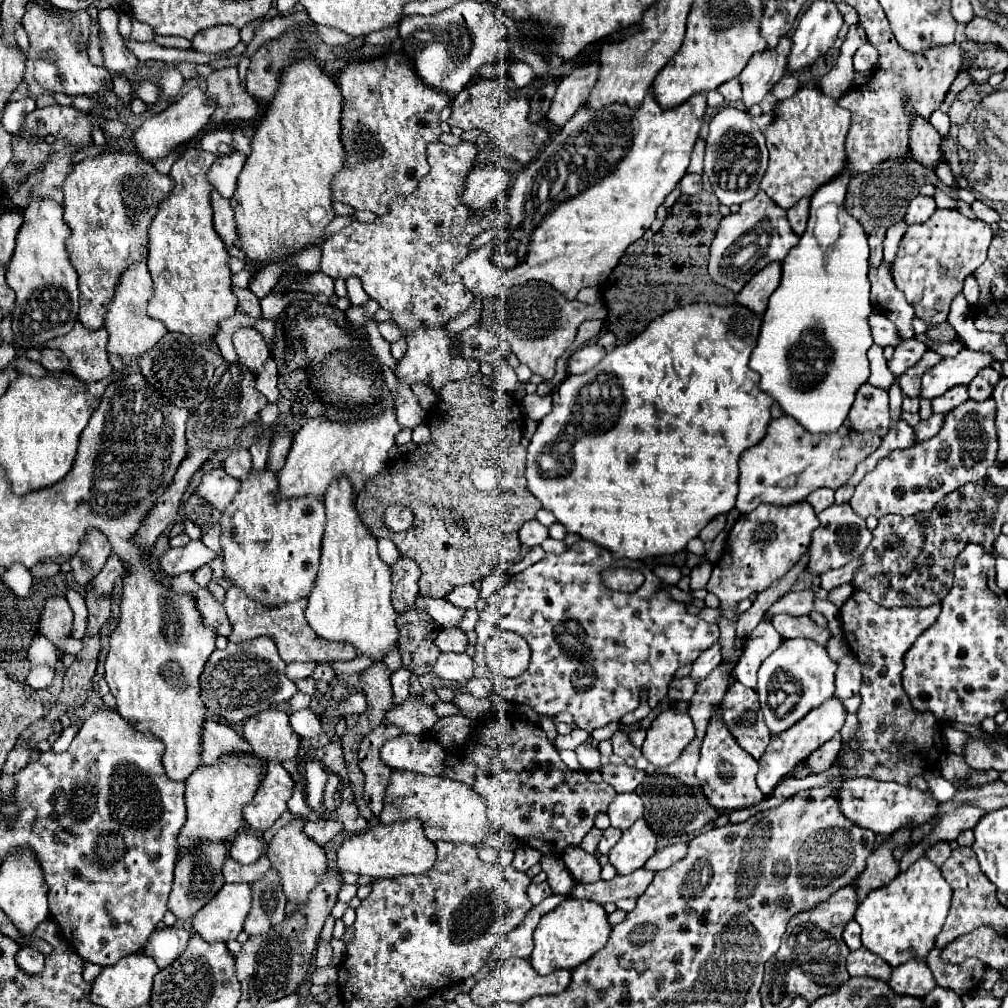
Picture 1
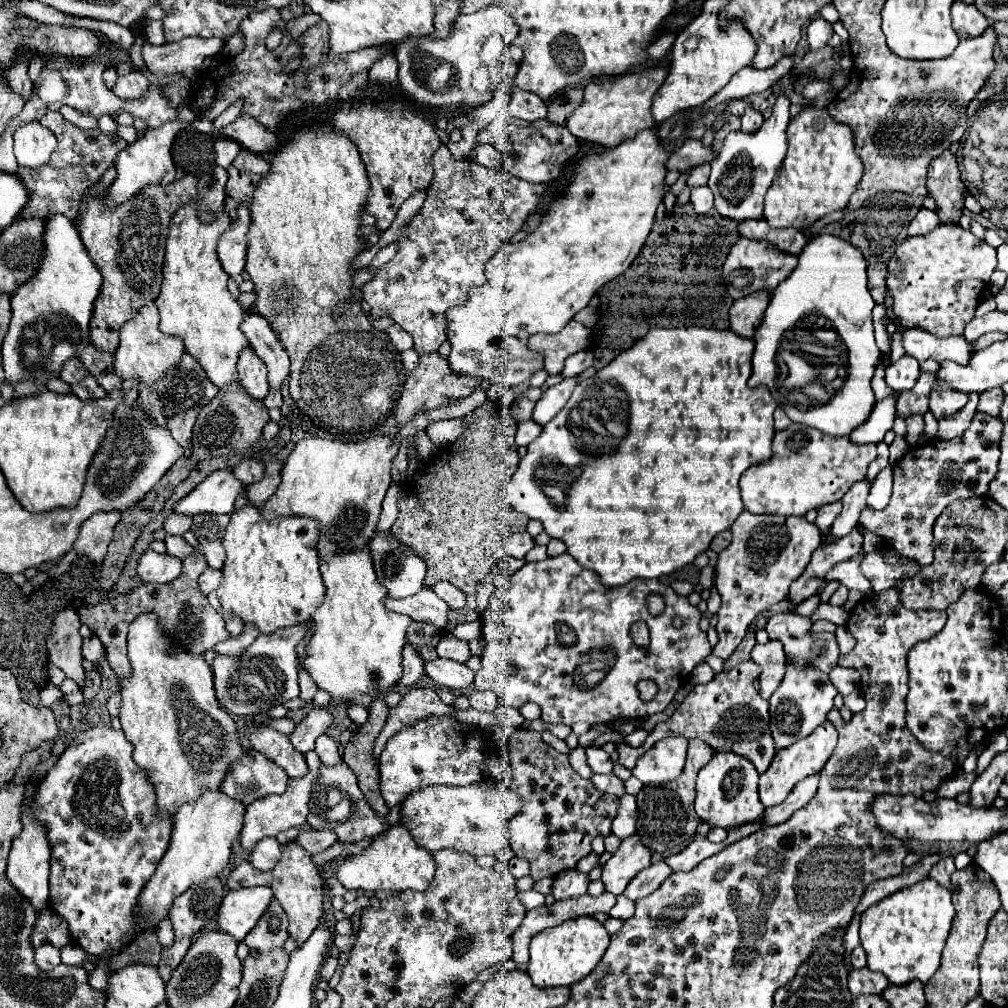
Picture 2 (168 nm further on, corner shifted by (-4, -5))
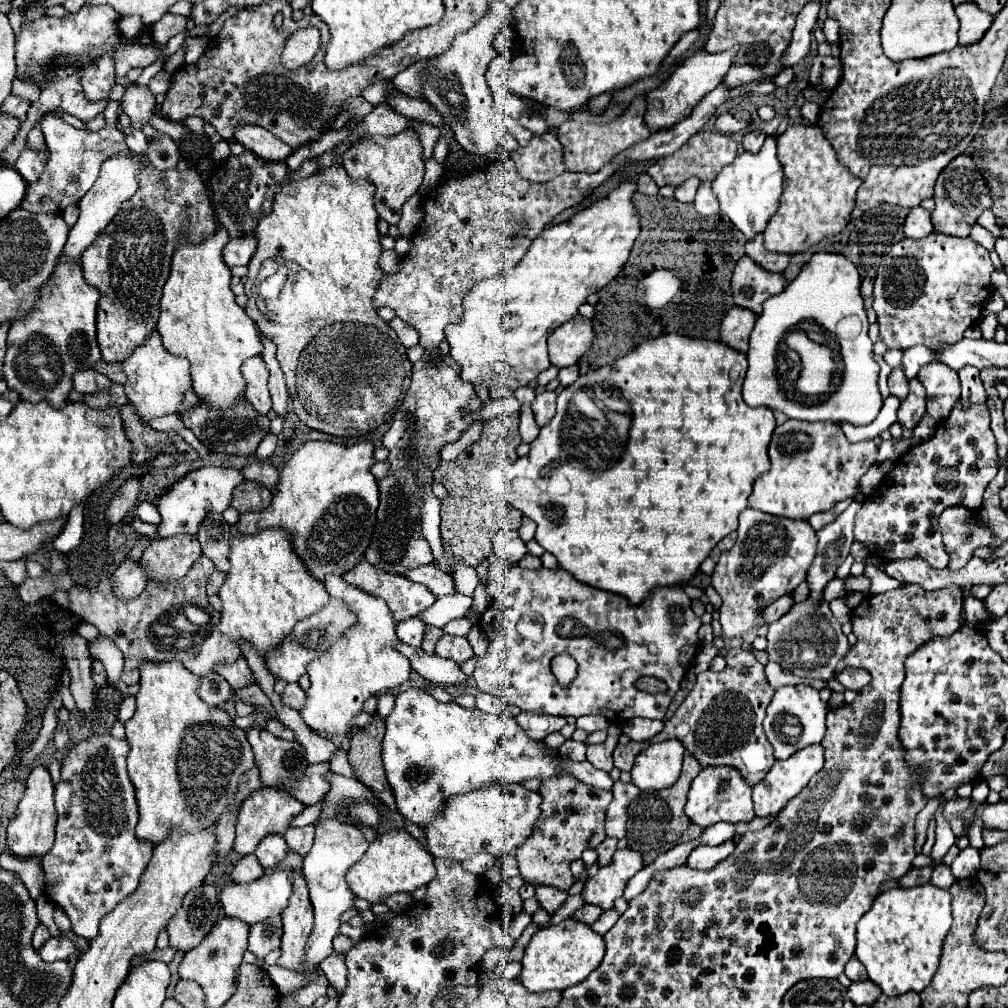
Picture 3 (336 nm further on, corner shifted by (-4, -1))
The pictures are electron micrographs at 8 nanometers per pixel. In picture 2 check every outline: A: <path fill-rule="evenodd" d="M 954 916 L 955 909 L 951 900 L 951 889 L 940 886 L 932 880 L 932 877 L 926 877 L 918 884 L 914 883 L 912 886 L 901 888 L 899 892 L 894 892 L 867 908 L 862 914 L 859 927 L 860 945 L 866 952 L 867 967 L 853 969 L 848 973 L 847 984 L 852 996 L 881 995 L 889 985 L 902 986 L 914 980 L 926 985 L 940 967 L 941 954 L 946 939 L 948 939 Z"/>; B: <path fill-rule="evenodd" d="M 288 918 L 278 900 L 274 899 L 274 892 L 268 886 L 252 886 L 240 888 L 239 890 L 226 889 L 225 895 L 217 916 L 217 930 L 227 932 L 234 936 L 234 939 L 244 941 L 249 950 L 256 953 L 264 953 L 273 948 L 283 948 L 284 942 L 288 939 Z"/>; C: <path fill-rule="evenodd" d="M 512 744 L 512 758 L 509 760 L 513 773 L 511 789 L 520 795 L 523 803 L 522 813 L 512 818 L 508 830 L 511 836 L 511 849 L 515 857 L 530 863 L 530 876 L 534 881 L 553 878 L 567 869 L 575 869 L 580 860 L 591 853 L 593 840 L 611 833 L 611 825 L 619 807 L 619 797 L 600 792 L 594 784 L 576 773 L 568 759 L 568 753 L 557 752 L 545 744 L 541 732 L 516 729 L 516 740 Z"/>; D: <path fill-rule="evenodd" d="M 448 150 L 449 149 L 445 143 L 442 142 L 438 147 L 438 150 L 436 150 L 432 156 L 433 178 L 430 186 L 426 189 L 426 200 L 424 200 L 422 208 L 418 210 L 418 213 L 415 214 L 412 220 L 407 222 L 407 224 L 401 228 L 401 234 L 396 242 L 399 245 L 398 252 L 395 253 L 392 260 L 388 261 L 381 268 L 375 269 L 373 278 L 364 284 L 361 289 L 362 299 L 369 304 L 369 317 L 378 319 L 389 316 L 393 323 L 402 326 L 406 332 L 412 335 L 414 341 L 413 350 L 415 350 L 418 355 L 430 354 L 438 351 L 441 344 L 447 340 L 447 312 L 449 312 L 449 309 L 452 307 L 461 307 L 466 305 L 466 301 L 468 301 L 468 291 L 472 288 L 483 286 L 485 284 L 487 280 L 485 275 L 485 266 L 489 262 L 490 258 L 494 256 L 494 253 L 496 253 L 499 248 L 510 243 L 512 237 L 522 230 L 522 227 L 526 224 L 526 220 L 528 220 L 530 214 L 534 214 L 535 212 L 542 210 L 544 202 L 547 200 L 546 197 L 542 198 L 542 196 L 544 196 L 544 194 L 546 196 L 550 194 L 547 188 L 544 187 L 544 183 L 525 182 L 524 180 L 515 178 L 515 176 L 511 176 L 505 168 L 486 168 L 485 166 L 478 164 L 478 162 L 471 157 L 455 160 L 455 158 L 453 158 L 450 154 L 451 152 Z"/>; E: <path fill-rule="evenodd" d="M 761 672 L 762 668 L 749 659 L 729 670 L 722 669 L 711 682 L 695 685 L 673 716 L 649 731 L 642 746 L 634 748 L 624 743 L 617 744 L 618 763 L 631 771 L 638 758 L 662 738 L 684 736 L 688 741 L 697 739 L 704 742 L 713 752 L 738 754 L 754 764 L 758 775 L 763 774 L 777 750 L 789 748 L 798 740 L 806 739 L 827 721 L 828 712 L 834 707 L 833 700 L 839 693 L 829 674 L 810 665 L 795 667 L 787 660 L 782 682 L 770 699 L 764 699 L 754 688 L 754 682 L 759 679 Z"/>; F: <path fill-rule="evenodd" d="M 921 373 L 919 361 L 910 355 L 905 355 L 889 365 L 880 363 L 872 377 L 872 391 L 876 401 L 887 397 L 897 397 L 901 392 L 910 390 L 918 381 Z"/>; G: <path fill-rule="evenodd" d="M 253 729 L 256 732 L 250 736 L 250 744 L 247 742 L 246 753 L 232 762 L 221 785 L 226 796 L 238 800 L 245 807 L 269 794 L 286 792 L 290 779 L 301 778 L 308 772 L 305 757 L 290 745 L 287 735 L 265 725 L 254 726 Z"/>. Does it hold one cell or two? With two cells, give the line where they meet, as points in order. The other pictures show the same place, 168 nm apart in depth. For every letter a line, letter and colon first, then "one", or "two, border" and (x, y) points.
A: two, border (867, 966), (869, 969), (879, 971), (890, 984)
B: two, border (273, 898), (260, 918), (244, 936), (244, 940)
C: one
D: one
E: two, border (769, 699), (768, 724), (771, 738), (777, 749)
F: two, border (885, 365), (883, 380), (897, 394)
G: two, border (249, 747), (259, 751), (291, 778)

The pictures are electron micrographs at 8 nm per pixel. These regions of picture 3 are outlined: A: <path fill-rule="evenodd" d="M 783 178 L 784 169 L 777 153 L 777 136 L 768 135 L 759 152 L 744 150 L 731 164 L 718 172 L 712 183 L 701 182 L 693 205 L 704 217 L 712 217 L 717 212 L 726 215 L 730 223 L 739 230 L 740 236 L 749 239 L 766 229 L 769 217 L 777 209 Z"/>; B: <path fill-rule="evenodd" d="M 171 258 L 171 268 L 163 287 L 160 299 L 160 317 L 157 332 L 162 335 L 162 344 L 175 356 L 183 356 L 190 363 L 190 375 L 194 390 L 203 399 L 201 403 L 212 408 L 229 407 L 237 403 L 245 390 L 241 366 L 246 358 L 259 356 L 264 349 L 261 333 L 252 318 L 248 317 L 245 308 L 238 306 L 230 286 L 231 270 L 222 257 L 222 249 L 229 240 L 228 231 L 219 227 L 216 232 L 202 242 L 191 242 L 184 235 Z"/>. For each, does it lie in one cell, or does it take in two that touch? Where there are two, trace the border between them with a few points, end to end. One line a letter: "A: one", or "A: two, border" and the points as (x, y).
A: two, border (711, 183), (710, 190), (718, 202), (719, 211)
B: one

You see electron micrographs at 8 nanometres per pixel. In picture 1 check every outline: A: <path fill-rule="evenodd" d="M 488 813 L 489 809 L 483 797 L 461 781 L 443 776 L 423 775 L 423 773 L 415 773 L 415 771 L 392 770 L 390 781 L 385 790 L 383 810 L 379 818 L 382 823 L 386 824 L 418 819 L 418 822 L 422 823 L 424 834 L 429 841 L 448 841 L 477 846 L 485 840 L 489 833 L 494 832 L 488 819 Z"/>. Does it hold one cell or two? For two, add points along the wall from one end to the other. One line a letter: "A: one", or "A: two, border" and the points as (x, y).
A: one

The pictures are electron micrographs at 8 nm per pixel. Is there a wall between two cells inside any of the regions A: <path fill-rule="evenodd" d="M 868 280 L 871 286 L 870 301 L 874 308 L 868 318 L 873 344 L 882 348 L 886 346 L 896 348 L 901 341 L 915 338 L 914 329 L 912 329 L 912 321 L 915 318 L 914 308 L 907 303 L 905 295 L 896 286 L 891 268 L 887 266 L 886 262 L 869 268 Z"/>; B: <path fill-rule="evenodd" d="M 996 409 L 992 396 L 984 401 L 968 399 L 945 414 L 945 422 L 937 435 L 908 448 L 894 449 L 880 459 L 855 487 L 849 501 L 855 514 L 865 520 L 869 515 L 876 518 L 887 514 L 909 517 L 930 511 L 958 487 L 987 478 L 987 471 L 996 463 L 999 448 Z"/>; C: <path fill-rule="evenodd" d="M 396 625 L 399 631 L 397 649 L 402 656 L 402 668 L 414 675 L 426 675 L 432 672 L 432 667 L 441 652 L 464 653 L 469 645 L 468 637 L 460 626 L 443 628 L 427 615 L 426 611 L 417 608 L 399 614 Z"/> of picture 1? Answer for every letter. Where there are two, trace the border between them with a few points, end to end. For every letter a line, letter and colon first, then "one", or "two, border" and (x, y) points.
A: two, border (874, 309), (878, 308), (895, 326), (896, 334), (901, 340)
B: one
C: two, border (442, 627), (433, 640), (434, 645), (440, 652)

